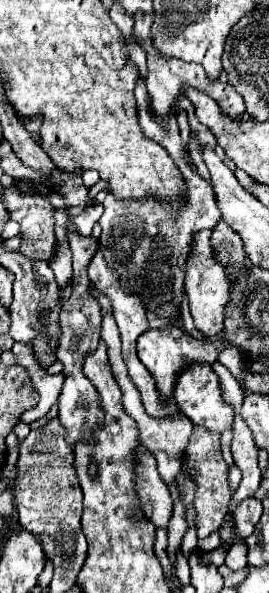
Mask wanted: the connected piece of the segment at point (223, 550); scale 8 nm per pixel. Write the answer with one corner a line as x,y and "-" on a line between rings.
225,542
225,544
221,544
219,548
215,548
215,550
211,550
211,552
199,552
199,560
201,560
203,564
221,566
221,564
225,562
225,554
227,554
229,546
231,546
231,542

